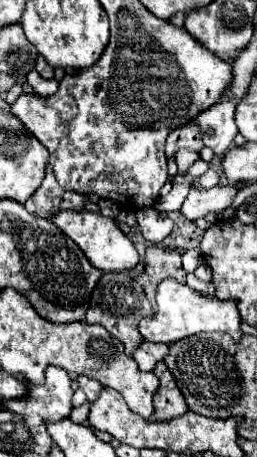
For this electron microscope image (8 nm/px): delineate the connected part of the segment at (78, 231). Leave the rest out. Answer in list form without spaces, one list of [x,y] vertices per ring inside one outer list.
[[[59,211],[53,215],[53,223],[67,235],[71,237],[79,249],[85,253],[89,263],[103,273],[107,271],[125,271],[133,269],[139,263],[139,253],[133,247],[131,239],[117,227],[117,223],[109,217],[103,217],[101,213],[91,213],[91,211]]]

